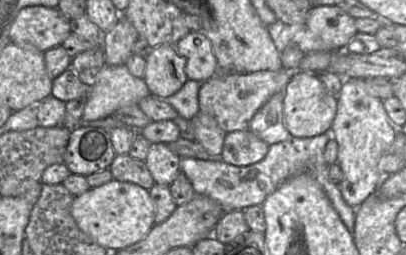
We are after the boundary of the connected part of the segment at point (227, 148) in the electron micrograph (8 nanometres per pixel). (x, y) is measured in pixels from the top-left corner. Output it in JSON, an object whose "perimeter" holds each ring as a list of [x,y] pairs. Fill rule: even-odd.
{"perimeter":[[[250,130],[233,131],[226,133],[221,159],[235,166],[247,166],[263,160],[268,151],[269,145]]]}

